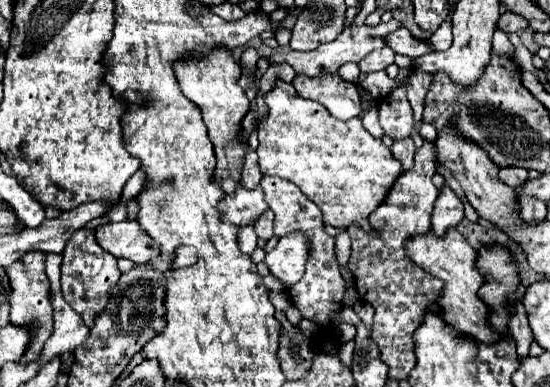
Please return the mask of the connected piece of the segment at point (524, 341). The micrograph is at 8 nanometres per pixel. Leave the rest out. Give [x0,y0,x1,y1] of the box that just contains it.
[508,300,534,358]

